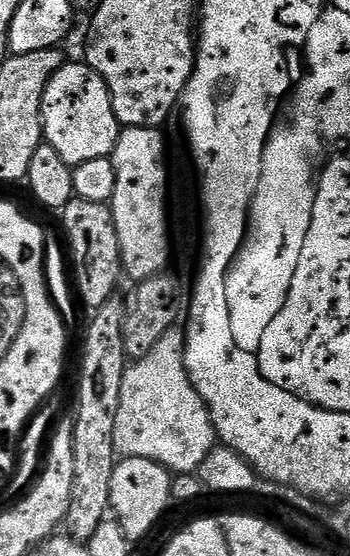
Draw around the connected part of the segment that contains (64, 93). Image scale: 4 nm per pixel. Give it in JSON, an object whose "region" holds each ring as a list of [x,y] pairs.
{"region":[[[63,63],[61,70],[48,82],[42,99],[42,130],[45,143],[51,144],[56,154],[60,154],[60,158],[64,158],[64,162],[71,166],[89,162],[92,158],[104,158],[113,153],[120,125],[112,110],[112,98],[104,78],[100,78],[100,74],[96,74],[96,70],[92,70],[89,64]]]}

